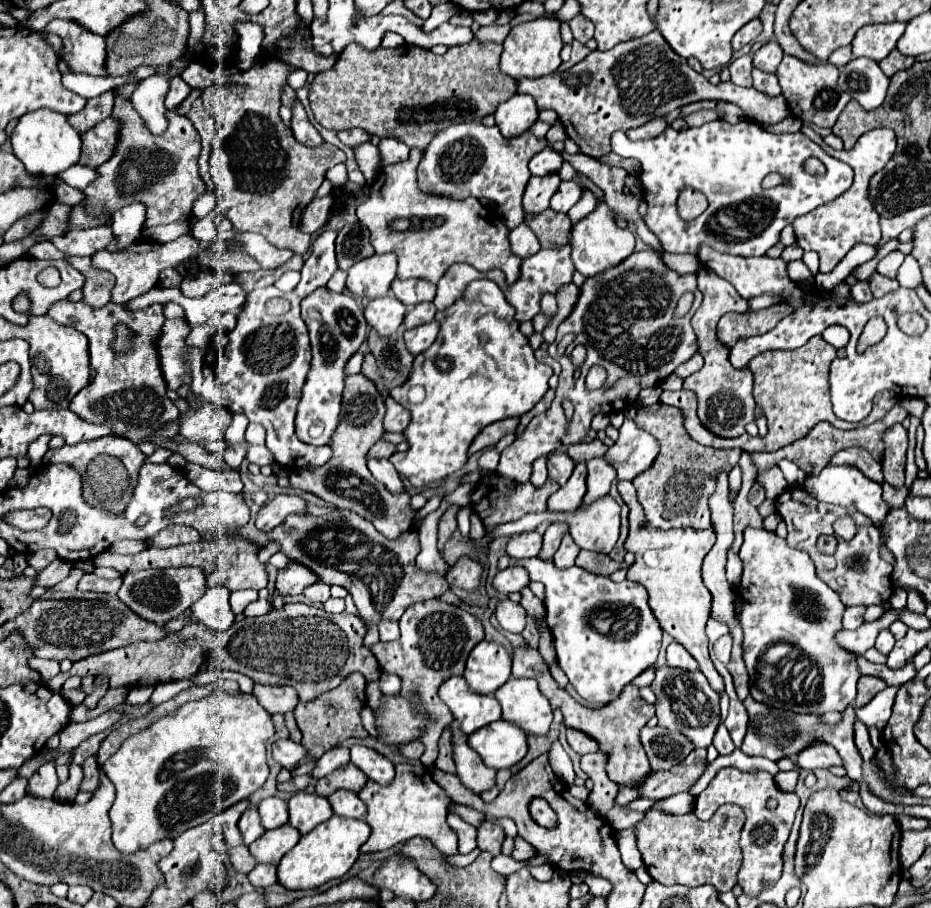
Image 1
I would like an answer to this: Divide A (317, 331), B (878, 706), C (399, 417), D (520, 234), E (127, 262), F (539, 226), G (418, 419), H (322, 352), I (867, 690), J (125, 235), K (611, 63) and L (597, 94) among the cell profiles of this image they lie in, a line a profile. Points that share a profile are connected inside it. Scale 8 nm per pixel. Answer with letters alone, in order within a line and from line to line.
A H
B
C
D
E
F
G
I
J
K L

